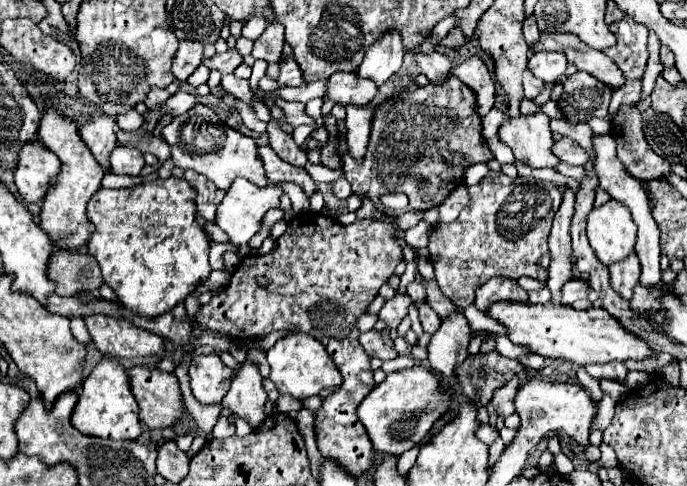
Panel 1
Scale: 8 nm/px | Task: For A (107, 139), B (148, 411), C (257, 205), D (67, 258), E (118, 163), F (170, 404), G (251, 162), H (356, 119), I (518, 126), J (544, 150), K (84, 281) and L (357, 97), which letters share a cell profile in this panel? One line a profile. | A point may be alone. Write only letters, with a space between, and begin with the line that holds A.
A
B F
C
D K
E
G
H
I J
L

